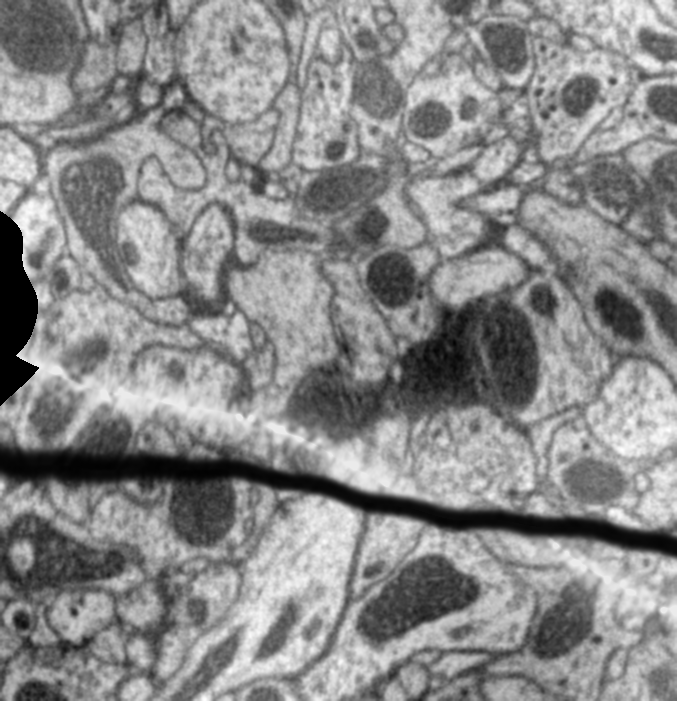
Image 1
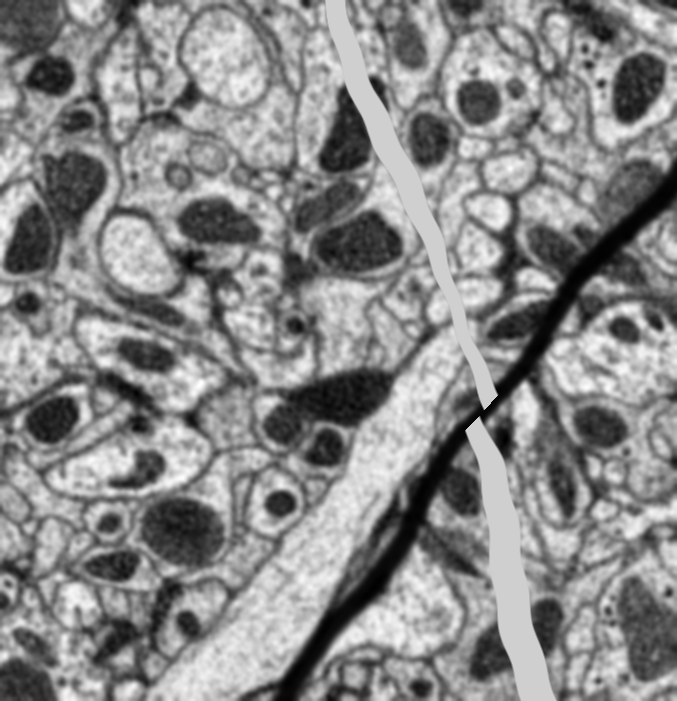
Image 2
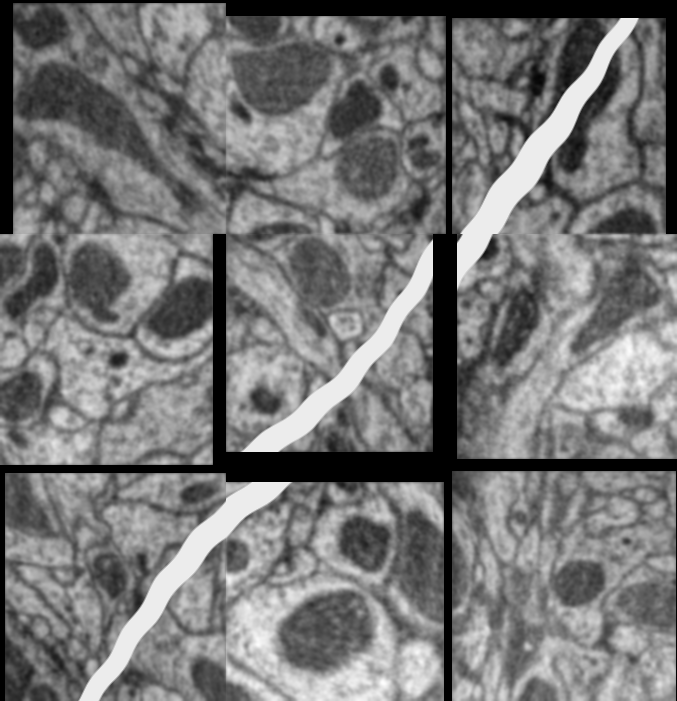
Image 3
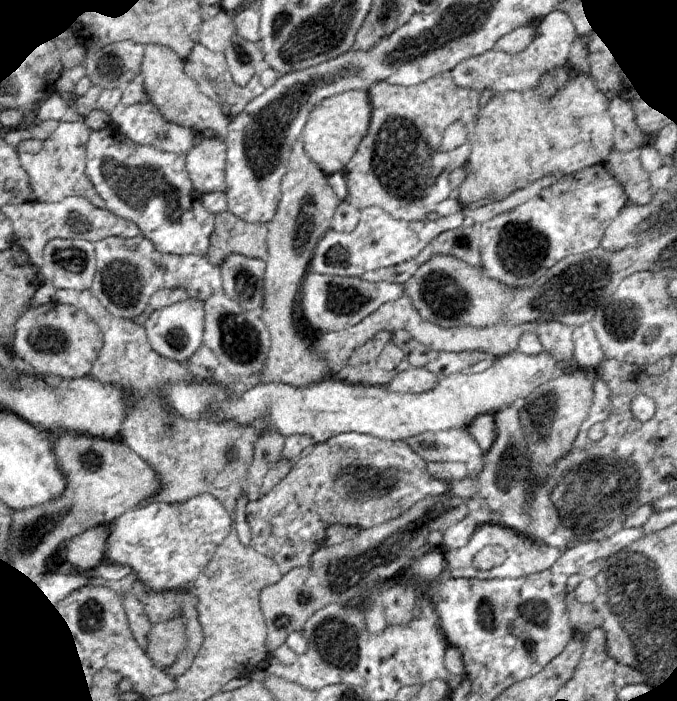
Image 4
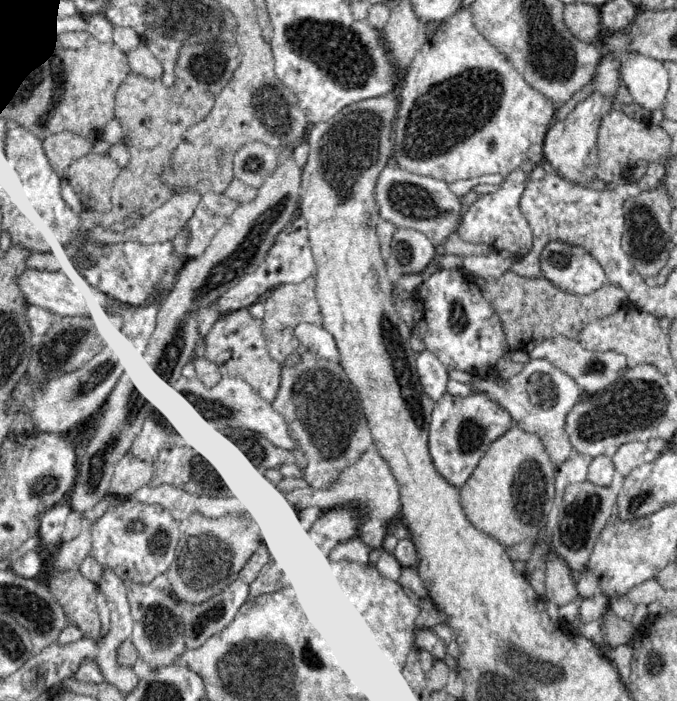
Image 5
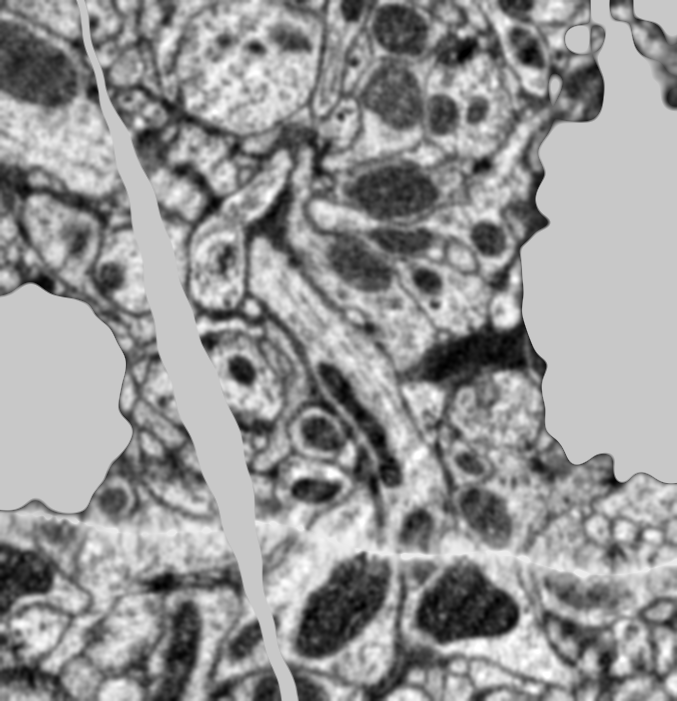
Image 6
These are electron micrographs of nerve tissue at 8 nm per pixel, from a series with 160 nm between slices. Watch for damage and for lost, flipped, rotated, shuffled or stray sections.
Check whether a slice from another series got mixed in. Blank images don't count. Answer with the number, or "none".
none

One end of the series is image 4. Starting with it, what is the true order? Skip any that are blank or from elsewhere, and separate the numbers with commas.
4, 2, 1, 6, 5, 3

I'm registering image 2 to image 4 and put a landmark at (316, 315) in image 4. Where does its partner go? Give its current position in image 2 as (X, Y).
(311, 367)

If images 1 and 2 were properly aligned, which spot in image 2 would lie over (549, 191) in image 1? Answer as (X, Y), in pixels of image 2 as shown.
(590, 219)

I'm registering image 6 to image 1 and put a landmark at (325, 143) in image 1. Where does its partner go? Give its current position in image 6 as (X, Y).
(341, 131)

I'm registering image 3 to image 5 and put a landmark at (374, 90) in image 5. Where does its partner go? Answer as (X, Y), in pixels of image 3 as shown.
(425, 644)

